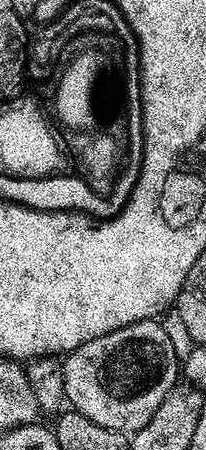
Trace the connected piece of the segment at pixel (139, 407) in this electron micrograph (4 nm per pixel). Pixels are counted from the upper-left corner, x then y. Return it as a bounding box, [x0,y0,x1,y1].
[62,320,178,432]

